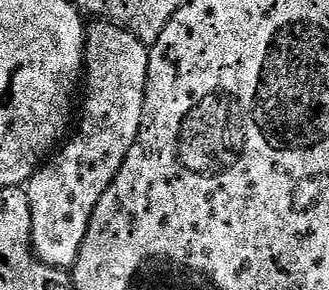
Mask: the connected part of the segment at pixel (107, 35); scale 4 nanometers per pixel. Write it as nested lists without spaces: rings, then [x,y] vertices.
[[[97,20],[88,27],[83,71],[85,111],[81,114],[81,131],[77,138],[70,137],[27,183],[33,248],[37,257],[49,266],[71,268],[76,264],[91,216],[103,192],[107,192],[115,176],[119,176],[119,168],[123,168],[127,152],[131,152],[139,136],[145,115],[149,51],[146,43],[116,22]]]

